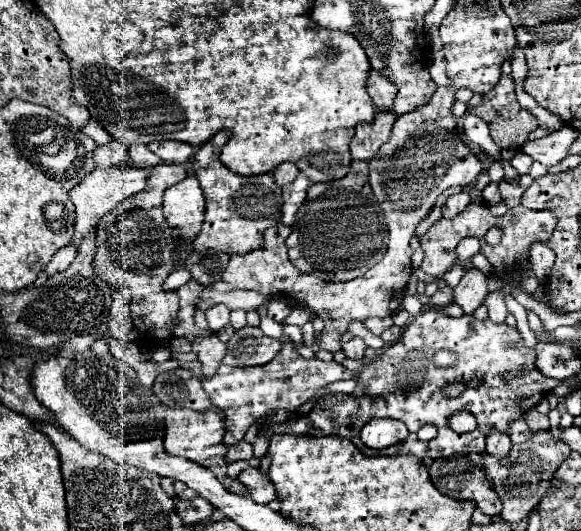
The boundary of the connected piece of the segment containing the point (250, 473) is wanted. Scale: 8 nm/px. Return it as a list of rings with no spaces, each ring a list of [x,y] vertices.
[[[250,466],[248,470],[242,470],[240,476],[238,476],[238,480],[240,480],[244,486],[250,488],[248,494],[250,494],[250,498],[252,498],[254,502],[258,502],[258,504],[268,504],[270,500],[276,498],[276,490],[274,490],[272,482],[270,482],[268,478],[264,478],[264,476],[258,472],[258,468],[254,468],[254,466]]]

